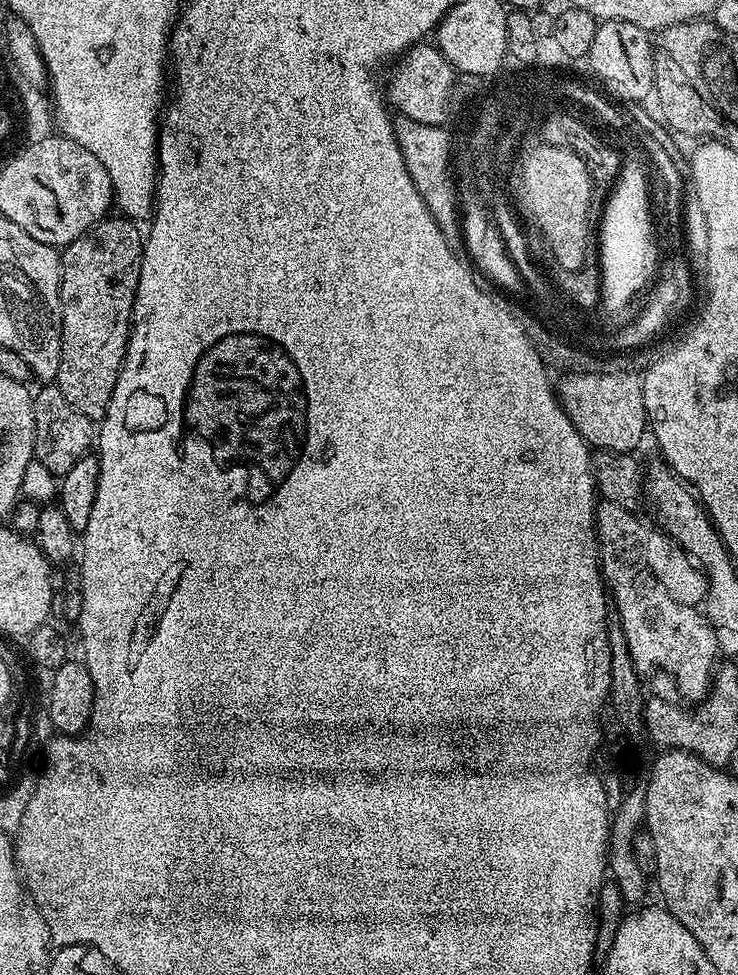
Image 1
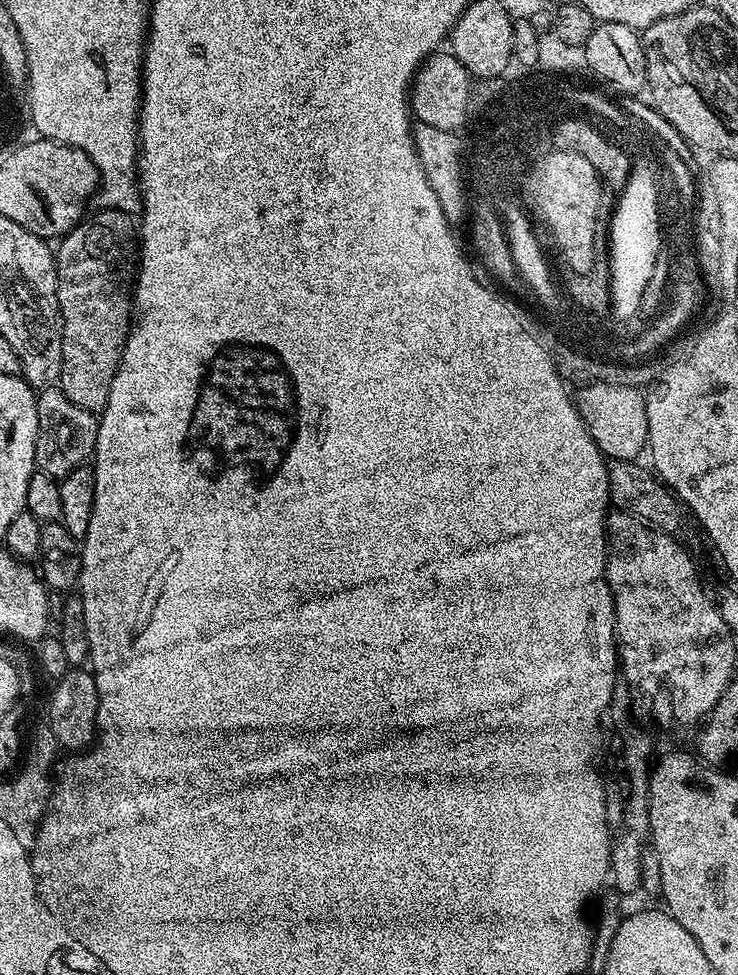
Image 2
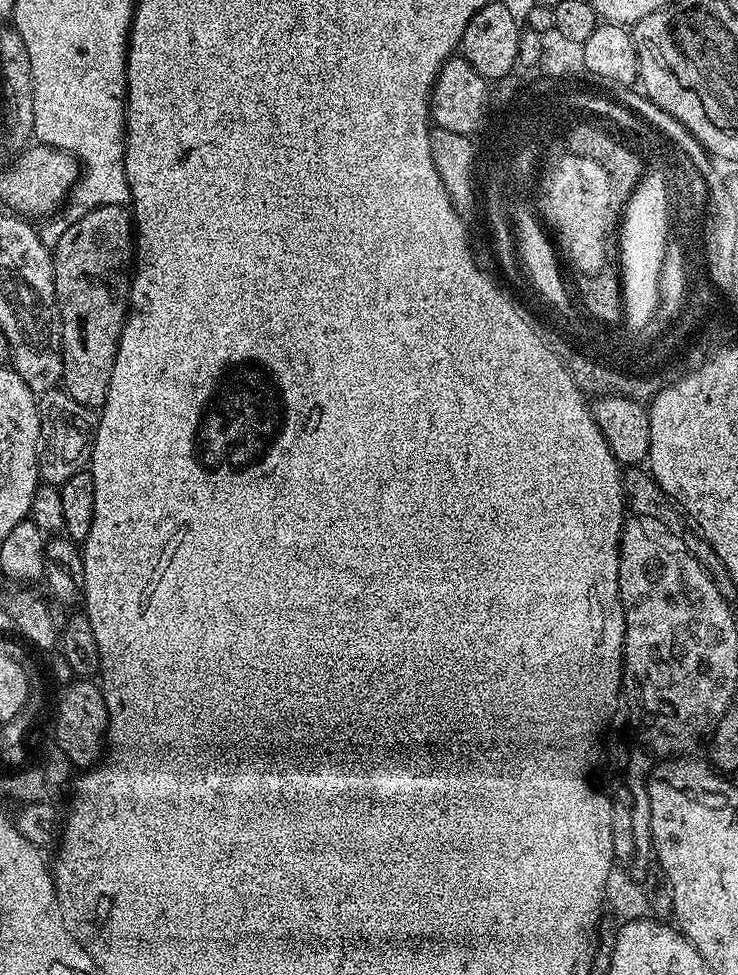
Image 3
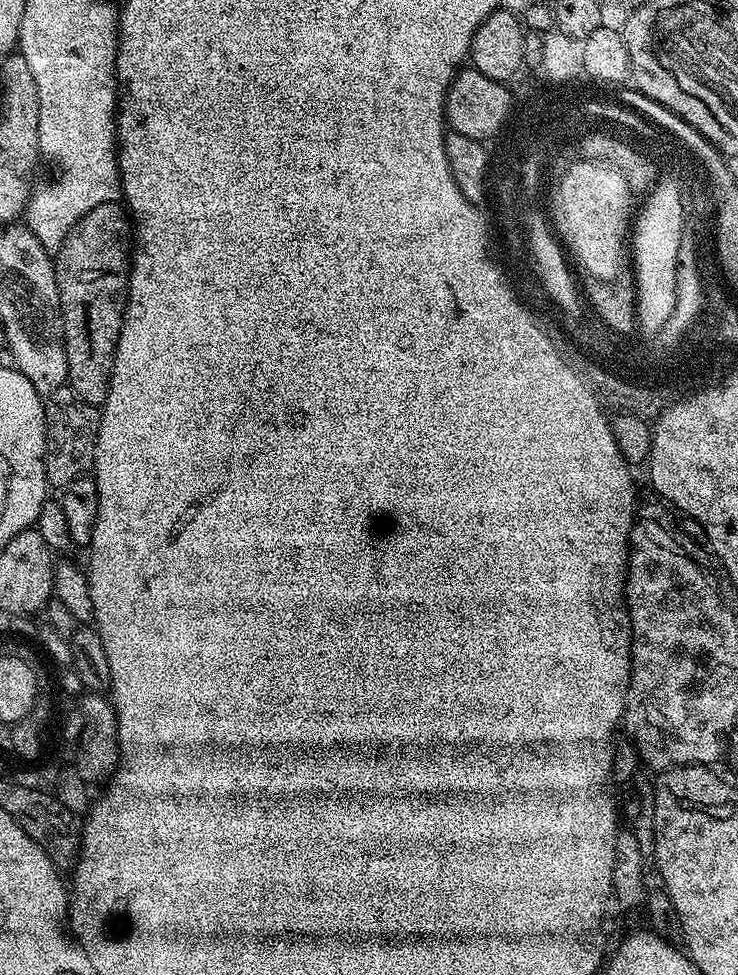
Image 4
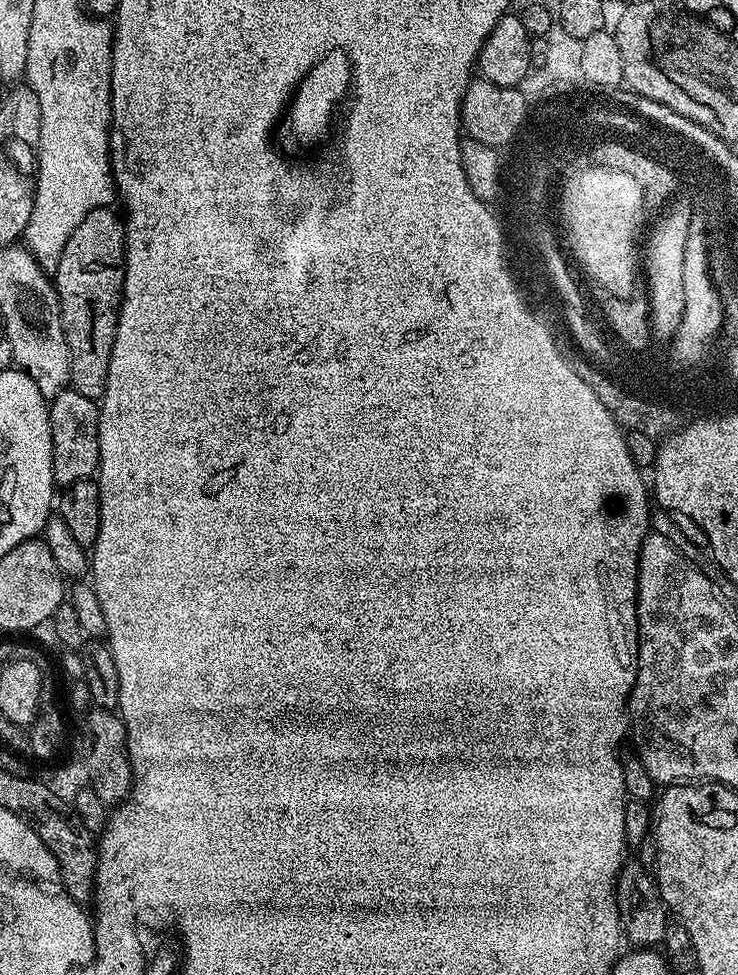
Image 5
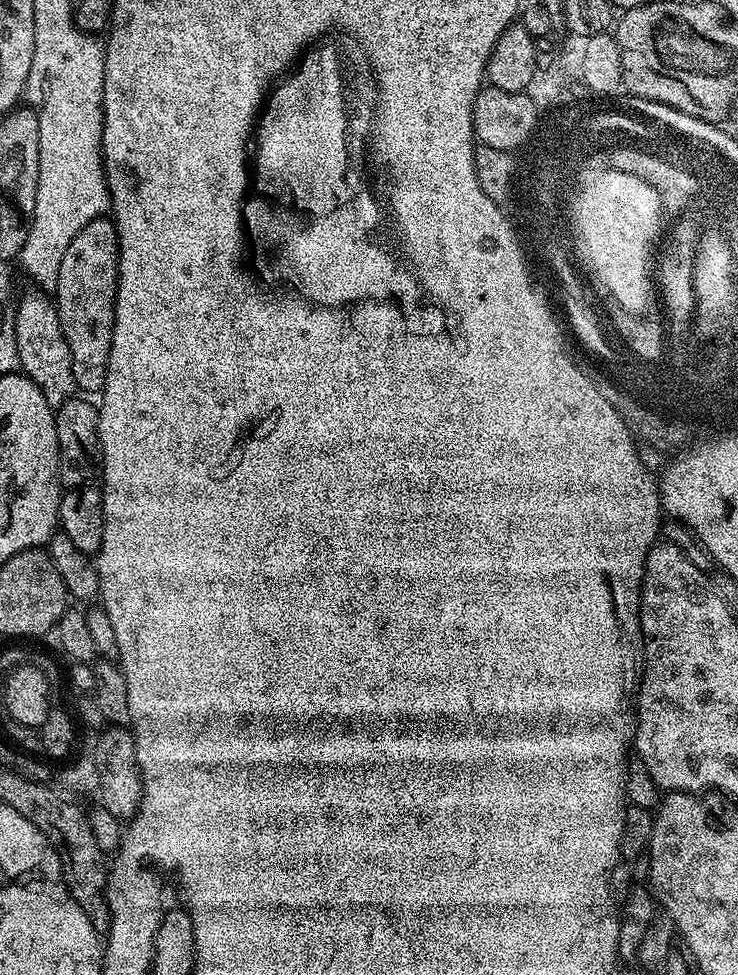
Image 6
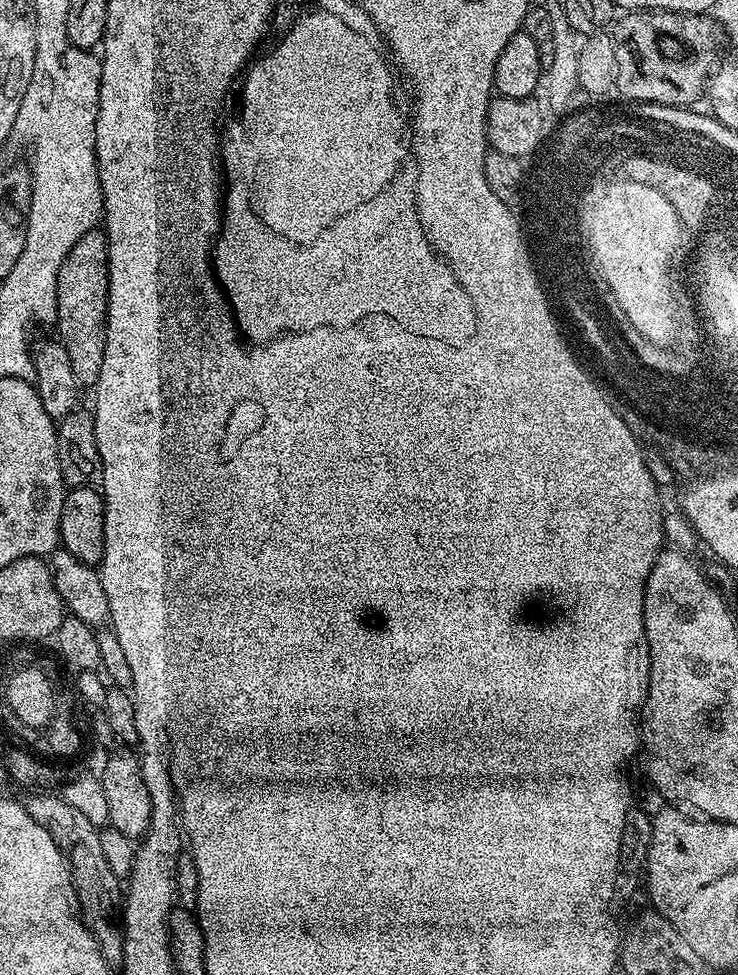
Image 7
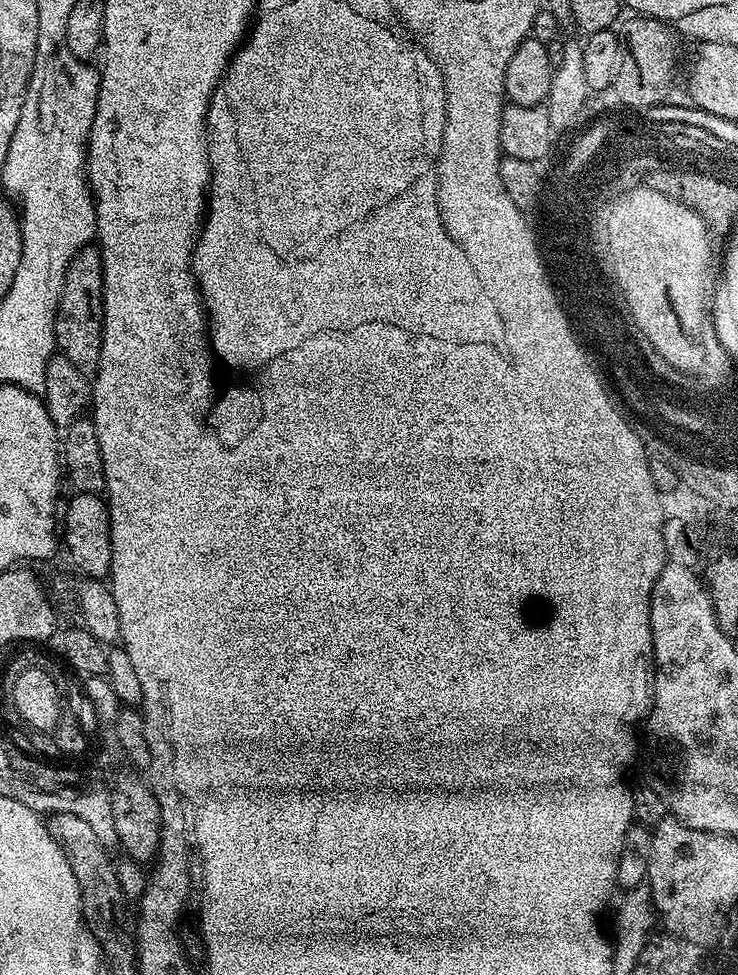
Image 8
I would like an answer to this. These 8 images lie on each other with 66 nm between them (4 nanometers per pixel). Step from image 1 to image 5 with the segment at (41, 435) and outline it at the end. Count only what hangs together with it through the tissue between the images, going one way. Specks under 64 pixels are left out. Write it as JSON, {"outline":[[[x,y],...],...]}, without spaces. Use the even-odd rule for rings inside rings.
{"outline":[[[65,390],[56,395],[48,405],[50,430],[53,438],[53,478],[60,486],[67,486],[97,475],[100,467],[100,409],[97,401],[82,394]]]}

